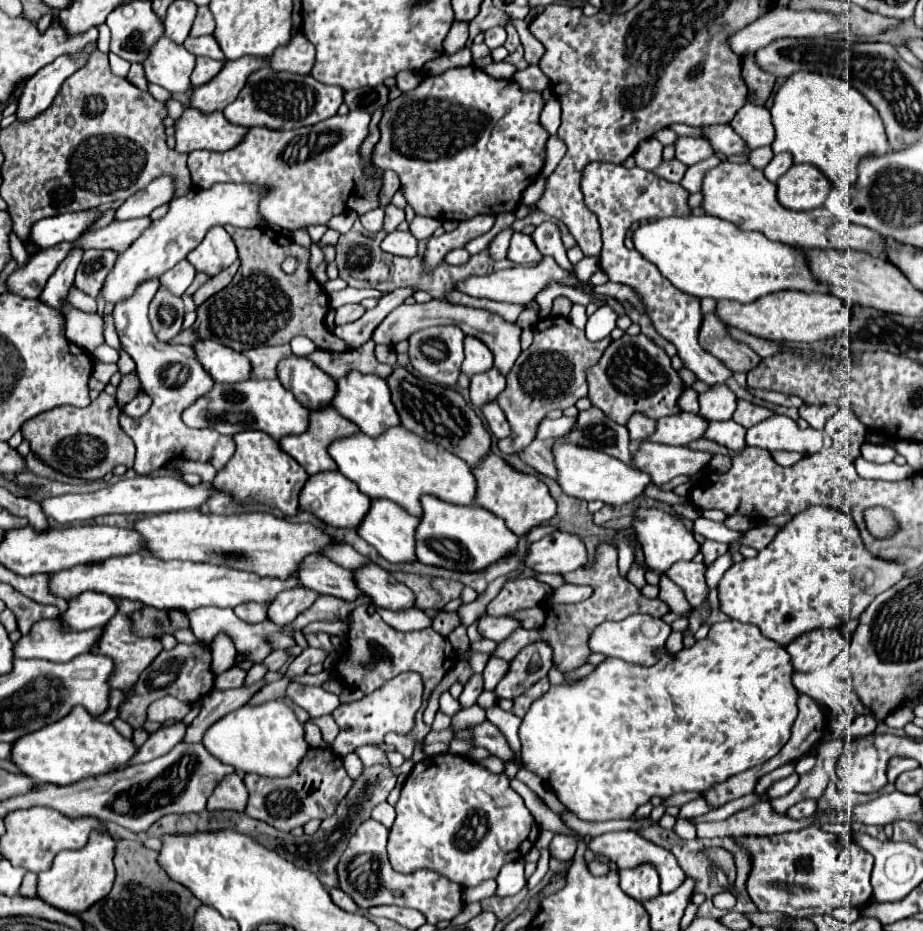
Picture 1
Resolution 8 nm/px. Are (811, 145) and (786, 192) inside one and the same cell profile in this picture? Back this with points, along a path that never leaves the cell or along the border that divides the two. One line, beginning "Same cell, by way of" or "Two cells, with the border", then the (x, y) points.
Two cells, with the border (794, 165), (804, 163), (812, 164), (813, 166), (816, 166), (820, 171), (822, 171), (822, 173), (832, 182), (832, 184)

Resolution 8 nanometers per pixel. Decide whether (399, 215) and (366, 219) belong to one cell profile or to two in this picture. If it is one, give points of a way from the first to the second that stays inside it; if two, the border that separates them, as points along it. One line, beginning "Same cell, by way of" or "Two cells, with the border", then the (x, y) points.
Two cells, with the border (381, 232), (383, 220), (385, 217), (384, 207)

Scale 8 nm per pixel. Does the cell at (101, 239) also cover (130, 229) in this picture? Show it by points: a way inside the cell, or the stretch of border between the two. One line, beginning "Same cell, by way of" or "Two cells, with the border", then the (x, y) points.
Same cell, by way of (114, 234)

